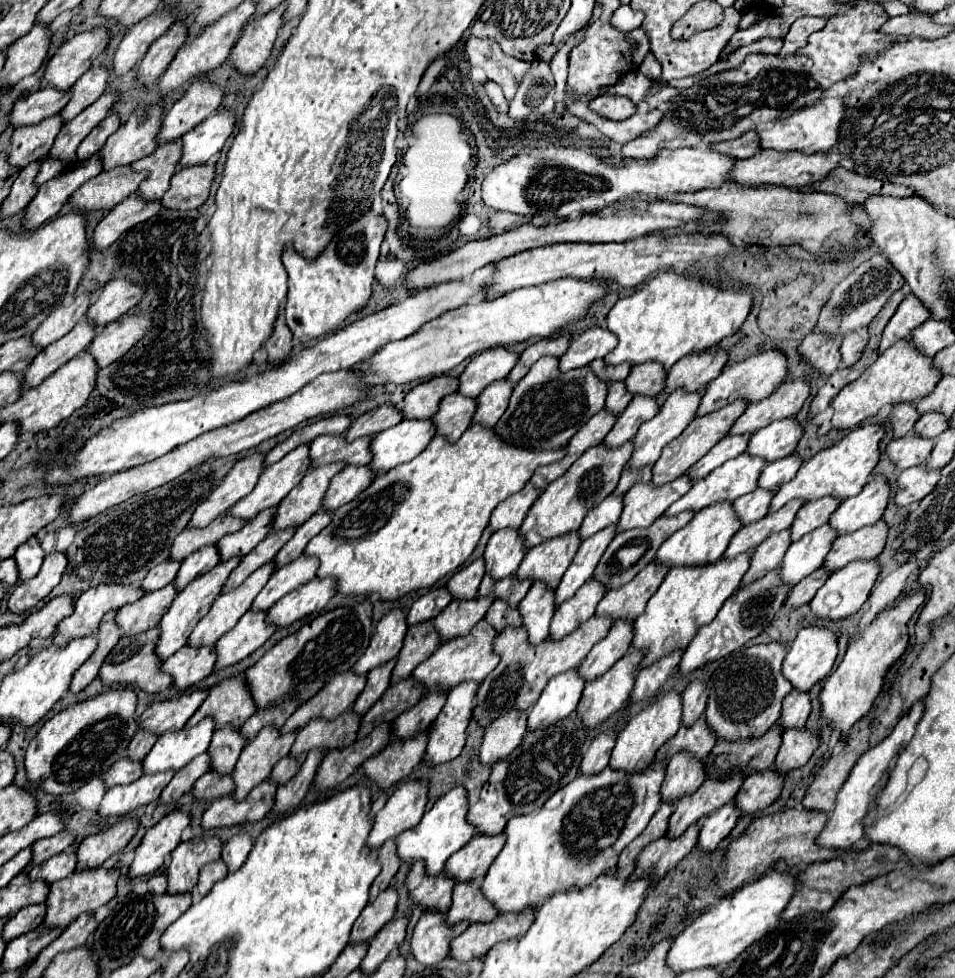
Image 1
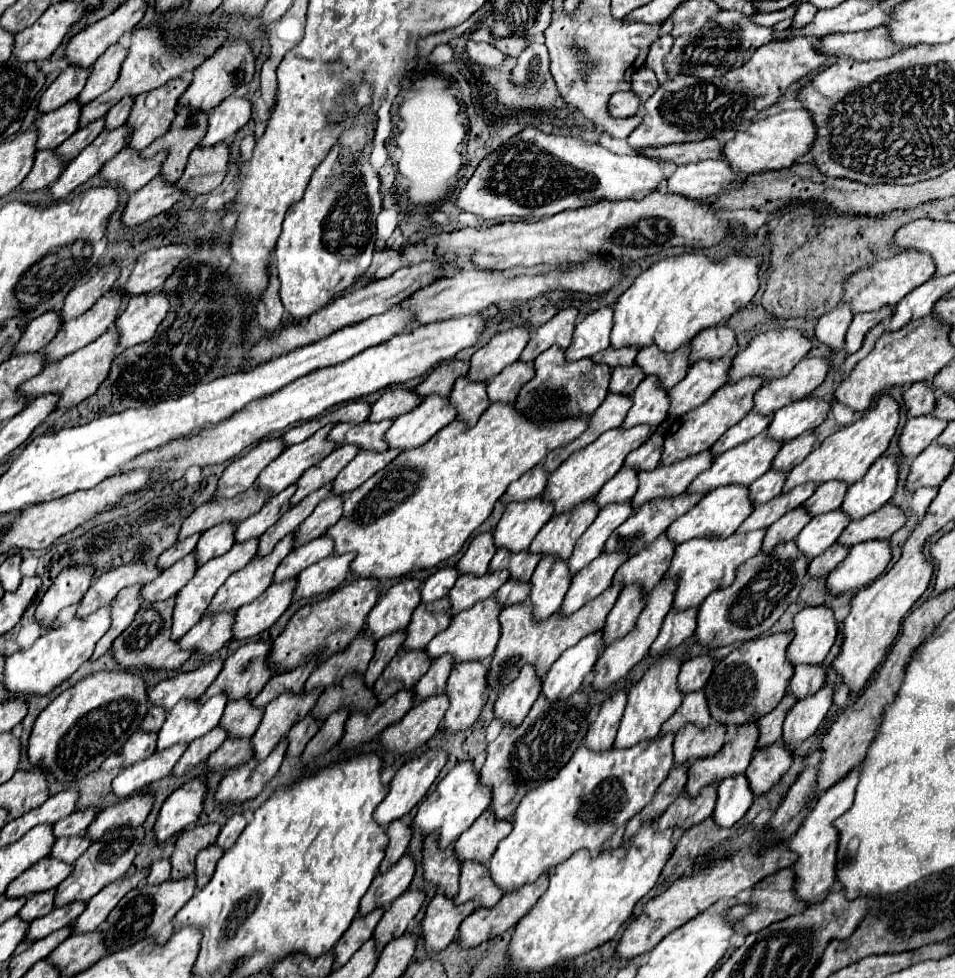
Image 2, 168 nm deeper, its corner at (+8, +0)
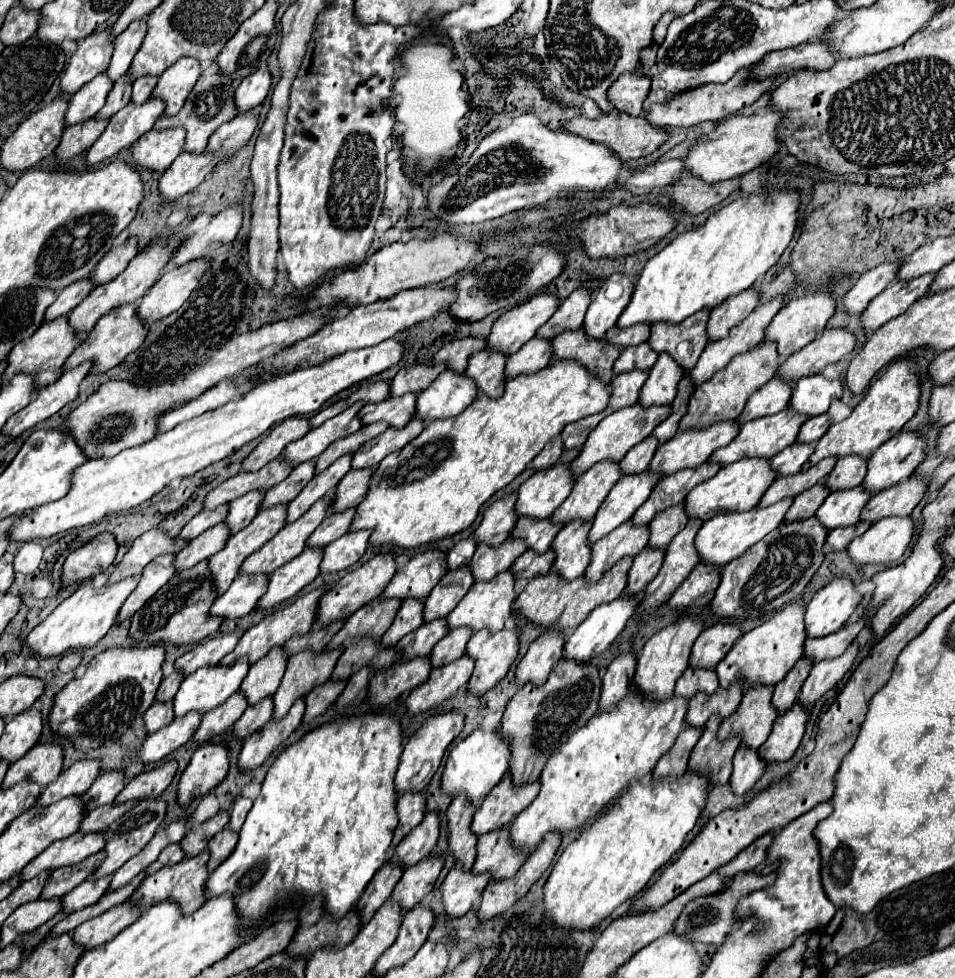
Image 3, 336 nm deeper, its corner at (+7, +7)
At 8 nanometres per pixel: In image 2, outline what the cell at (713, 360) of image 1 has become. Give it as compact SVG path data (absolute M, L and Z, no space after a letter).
M720 322L720 326L712 326L708 330L702 330L692 340L692 354L690 362L698 362L700 358L722 358L736 346L736 334L732 328L726 326L726 322Z

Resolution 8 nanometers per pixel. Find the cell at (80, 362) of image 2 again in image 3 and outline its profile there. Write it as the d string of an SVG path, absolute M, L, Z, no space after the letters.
M127 303L127 305L121 305L117 309L113 309L109 315L103 315L95 329L75 347L75 351L71 353L71 357L65 361L63 365L63 371L67 369L73 369L77 365L81 365L83 361L93 361L93 367L91 367L91 375L101 375L105 371L109 371L111 367L119 365L129 353L133 353L145 339L145 331L147 327L137 319L135 315L135 309L137 305L135 303Z

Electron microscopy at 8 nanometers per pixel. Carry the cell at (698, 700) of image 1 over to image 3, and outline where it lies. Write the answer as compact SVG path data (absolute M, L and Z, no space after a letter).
M717 623L705 629L693 643L689 667L715 669L717 663L729 653L737 637L741 637L741 631L737 625L731 625L731 623Z

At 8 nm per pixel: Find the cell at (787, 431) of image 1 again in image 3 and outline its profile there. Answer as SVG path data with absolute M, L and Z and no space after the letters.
M821 373L813 377L801 377L793 389L789 407L805 417L827 413L835 399L841 399L843 383L827 381Z

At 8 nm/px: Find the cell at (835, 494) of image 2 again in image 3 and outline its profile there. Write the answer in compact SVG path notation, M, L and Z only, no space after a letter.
M847 455L845 459L837 461L833 471L827 475L825 485L829 491L845 491L863 483L865 473L867 473L867 461L857 459L857 455Z

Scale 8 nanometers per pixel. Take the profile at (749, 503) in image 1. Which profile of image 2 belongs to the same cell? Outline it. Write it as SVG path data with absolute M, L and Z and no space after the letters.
M768 470L764 476L760 476L756 482L750 484L750 496L754 504L764 504L776 494L782 492L782 486L786 482L786 472L782 470Z

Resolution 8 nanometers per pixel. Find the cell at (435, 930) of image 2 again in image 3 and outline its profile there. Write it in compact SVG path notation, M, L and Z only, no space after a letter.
M455 865L441 883L445 917L449 919L463 917L477 903L487 881L489 875L473 875L469 871L463 871L461 865Z

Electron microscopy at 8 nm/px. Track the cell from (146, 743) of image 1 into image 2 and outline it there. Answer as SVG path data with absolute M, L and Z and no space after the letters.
M150 706L144 722L142 722L142 730L146 732L158 732L162 728L166 720L166 710L160 710L160 706Z

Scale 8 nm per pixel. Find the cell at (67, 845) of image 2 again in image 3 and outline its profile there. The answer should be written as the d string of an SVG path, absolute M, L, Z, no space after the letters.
M137 801L127 803L127 805L111 805L109 803L105 807L97 807L95 811L91 811L91 813L85 815L85 819L81 821L79 831L81 833L99 833L105 827L109 827L109 823L113 823L115 819L119 819L127 809L131 809L135 805L137 805Z

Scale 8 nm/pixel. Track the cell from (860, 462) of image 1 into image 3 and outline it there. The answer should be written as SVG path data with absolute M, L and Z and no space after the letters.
M895 361L887 367L887 371L869 387L863 401L853 409L853 413L843 419L841 423L835 423L829 427L829 431L817 441L817 447L809 461L801 467L801 471L807 471L815 463L827 457L847 457L847 455L859 455L863 459L869 459L875 449L879 449L889 437L899 433L899 429L915 415L919 405L919 379L915 375L915 363L913 361Z

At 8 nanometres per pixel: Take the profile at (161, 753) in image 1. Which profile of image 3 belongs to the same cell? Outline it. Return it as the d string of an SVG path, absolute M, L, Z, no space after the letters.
M237 659L229 667L201 667L197 673L185 677L173 699L175 717L191 711L205 715L223 705L225 699L239 691L247 671L249 663L245 663L245 659Z

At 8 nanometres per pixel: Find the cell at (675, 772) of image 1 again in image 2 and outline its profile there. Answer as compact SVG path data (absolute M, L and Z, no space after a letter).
M712 722L708 730L696 730L694 726L684 726L684 730L678 730L674 738L674 764L716 754L726 742L724 736L726 726L720 726L718 722Z

